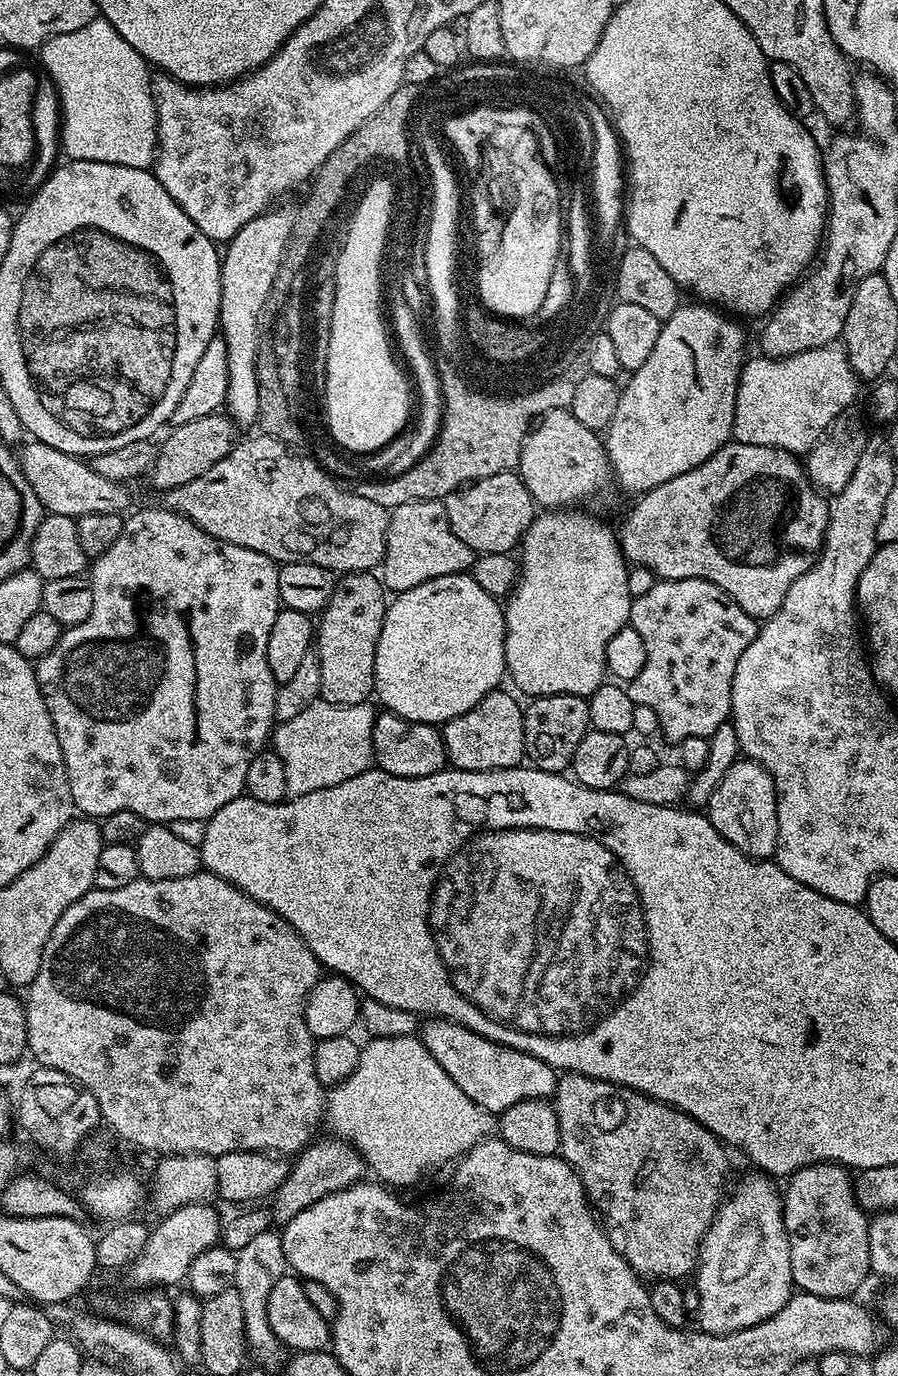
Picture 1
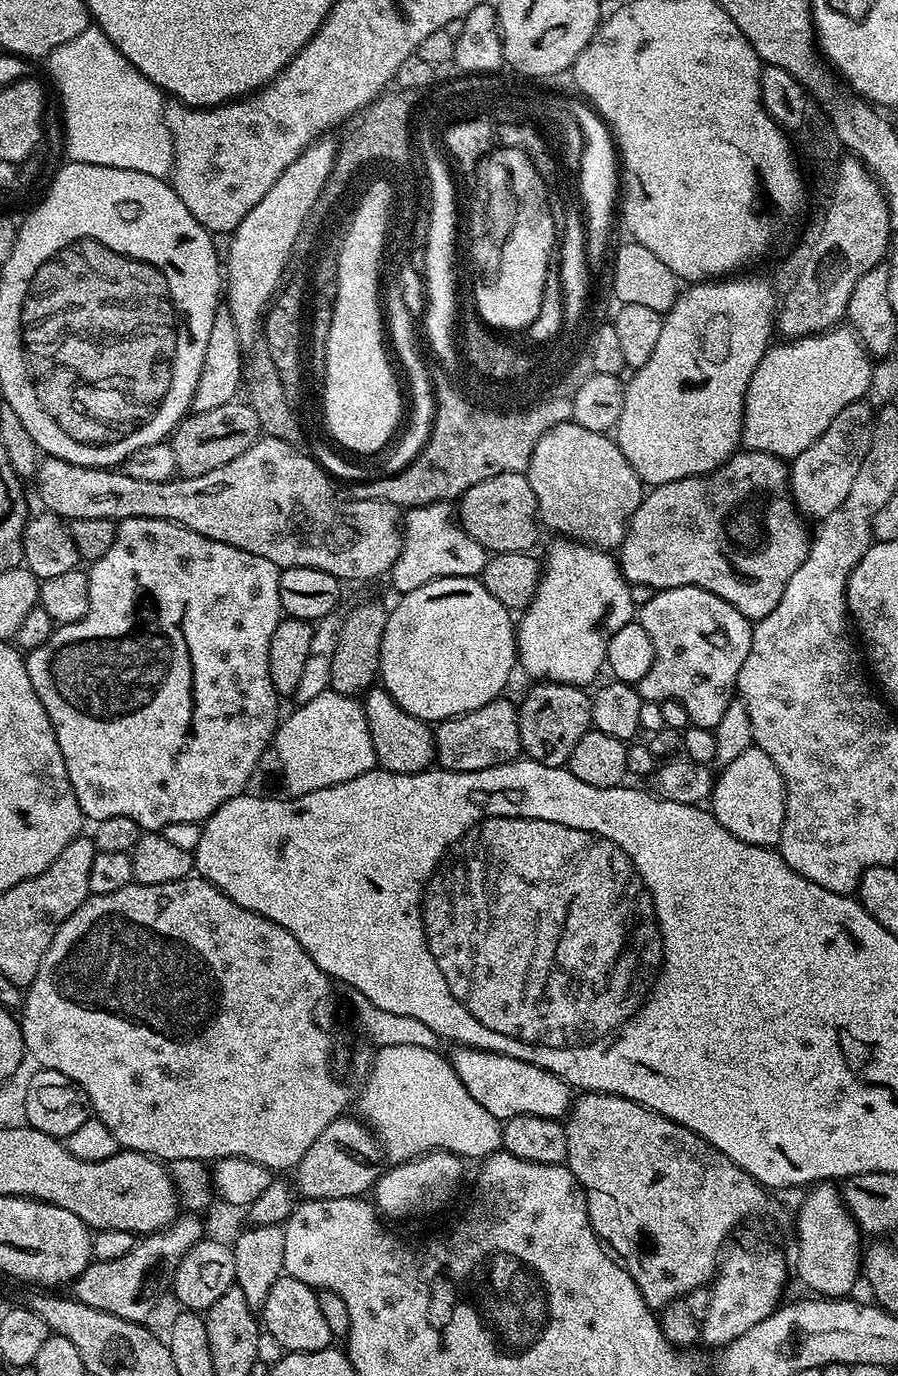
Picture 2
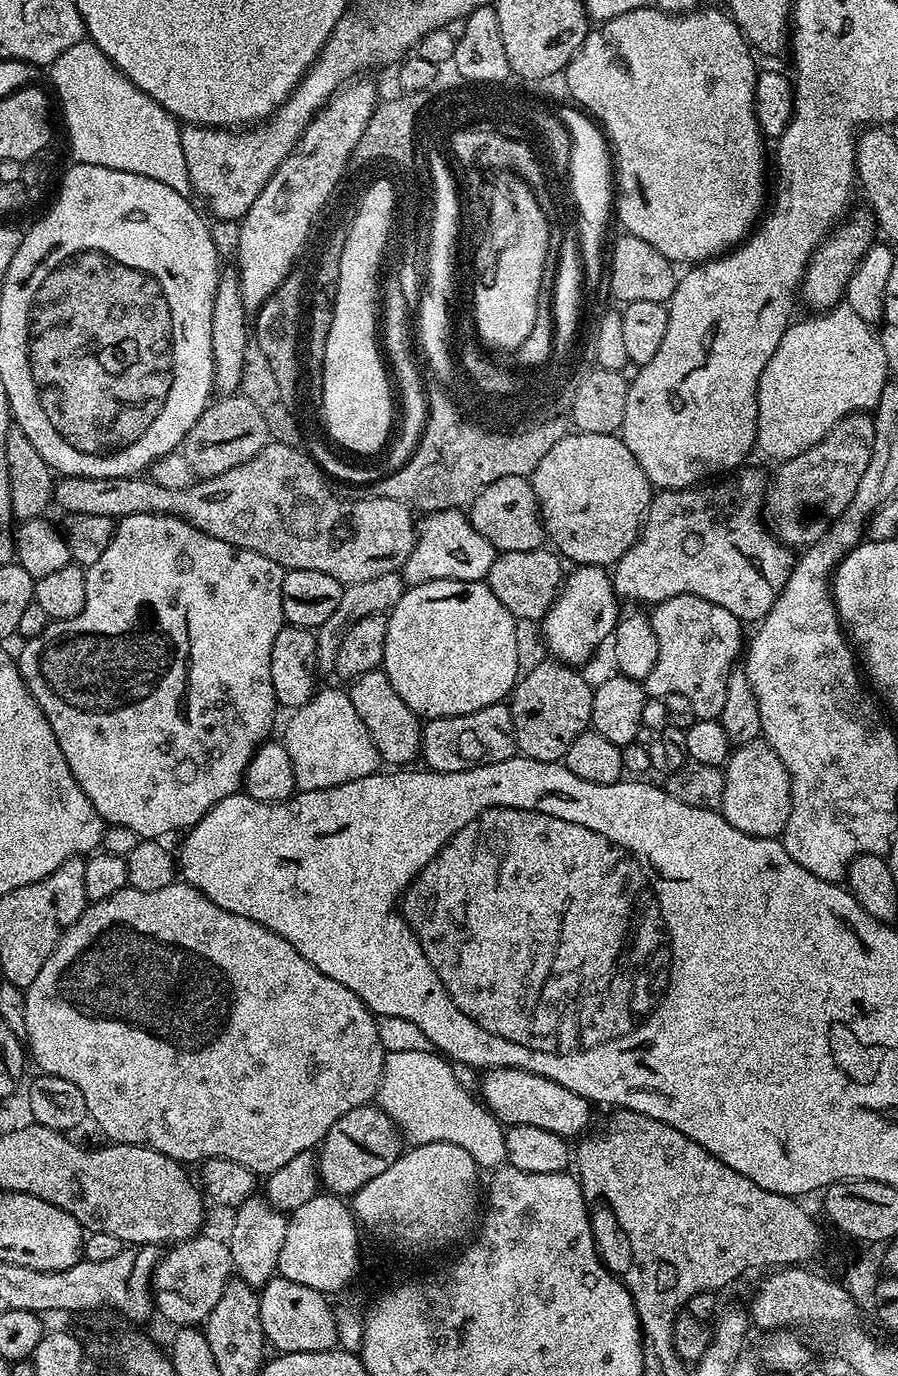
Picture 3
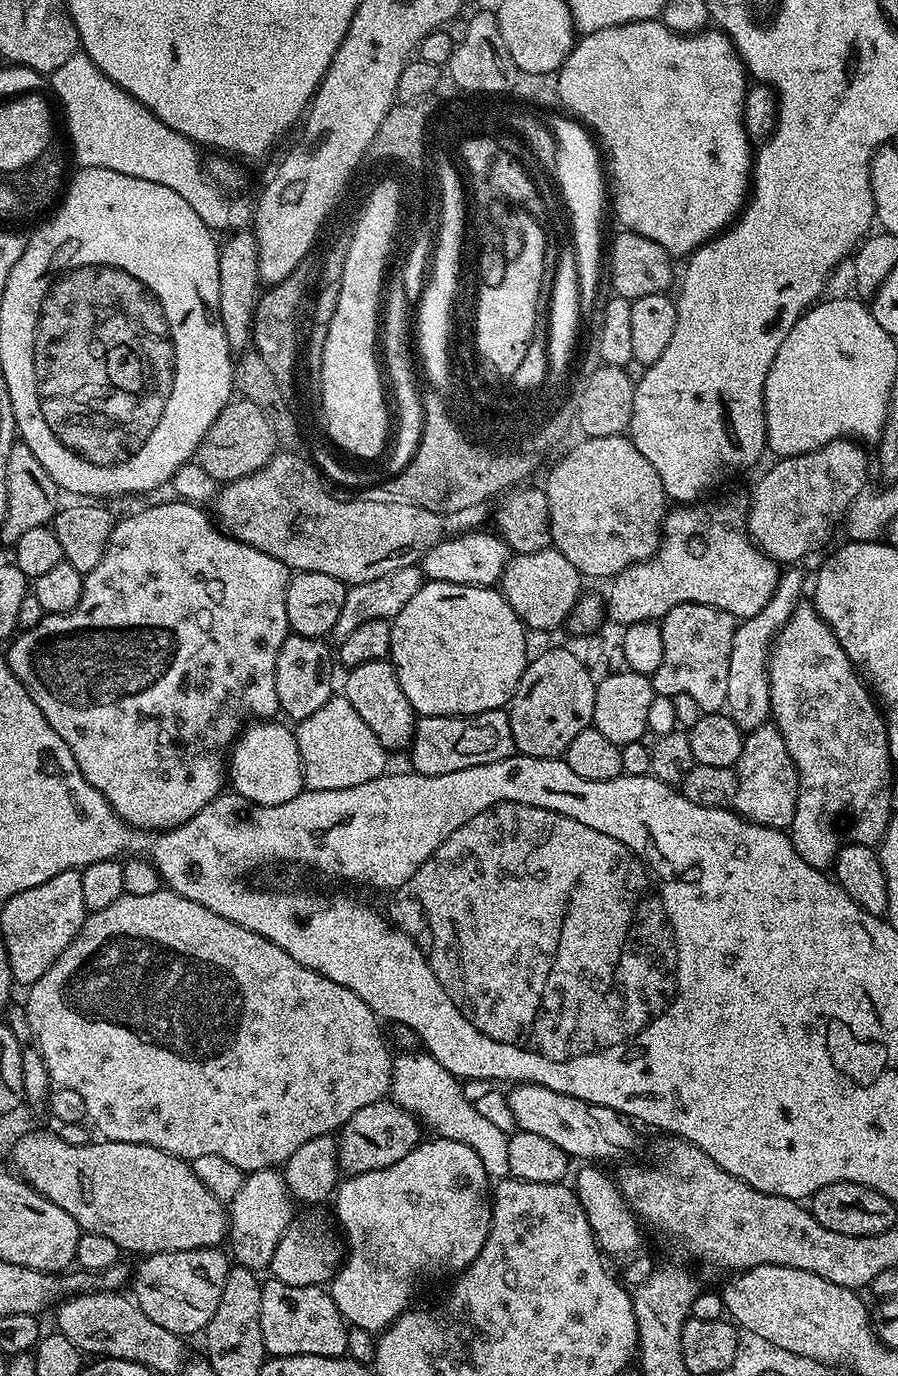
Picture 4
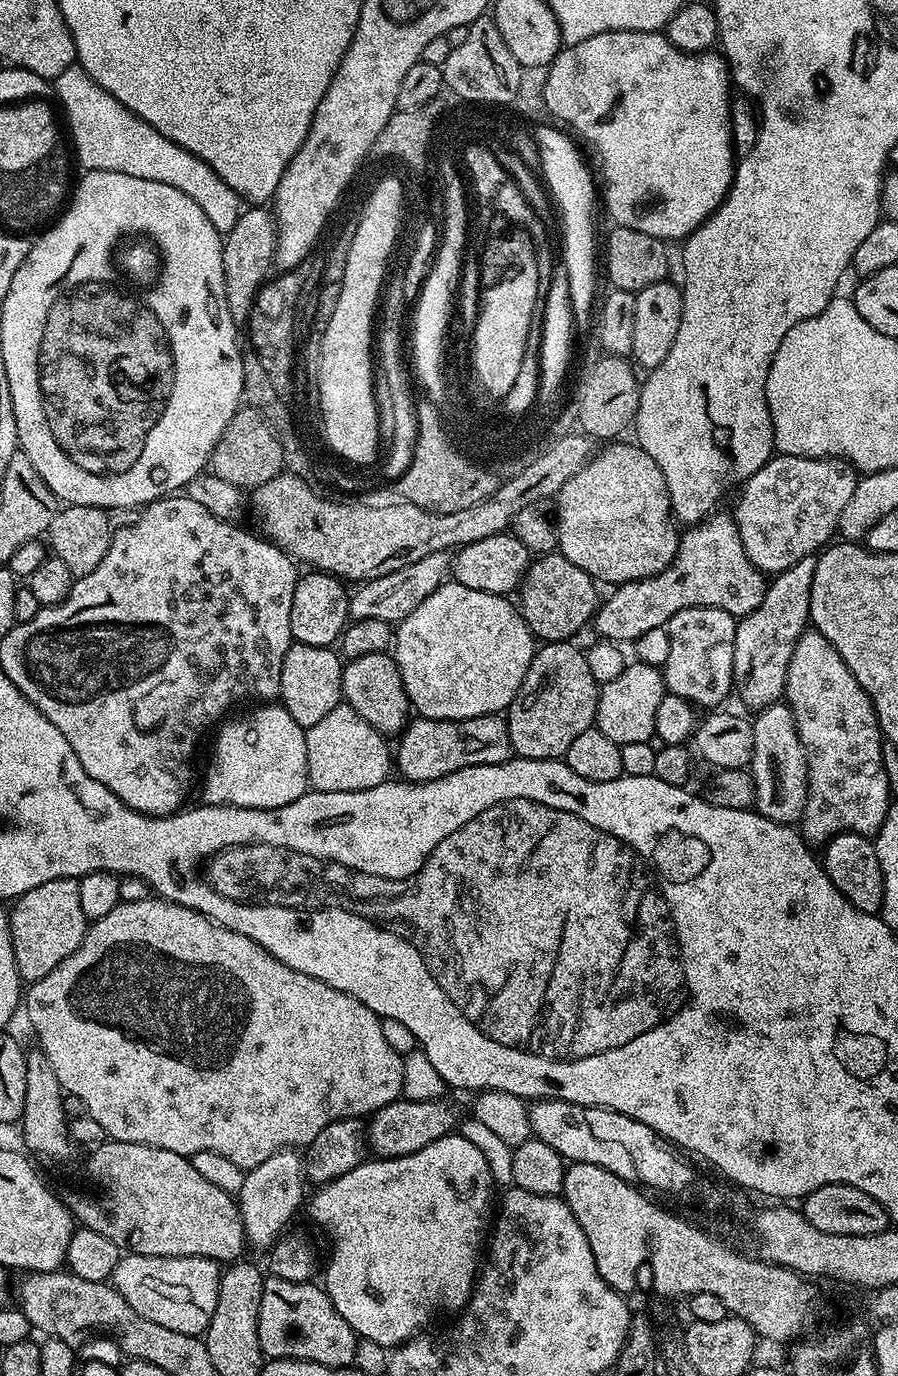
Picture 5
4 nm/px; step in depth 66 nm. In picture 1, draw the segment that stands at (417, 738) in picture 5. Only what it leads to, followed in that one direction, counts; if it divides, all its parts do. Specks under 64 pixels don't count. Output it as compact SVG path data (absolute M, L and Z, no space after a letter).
M497 690L486 694L478 706L442 725L448 764L463 772L489 772L519 768L525 763L526 730L524 708L510 693Z

